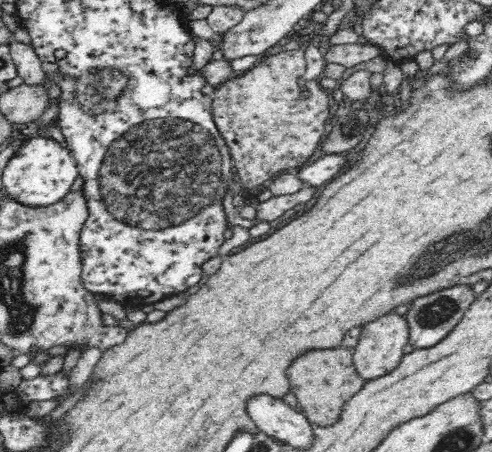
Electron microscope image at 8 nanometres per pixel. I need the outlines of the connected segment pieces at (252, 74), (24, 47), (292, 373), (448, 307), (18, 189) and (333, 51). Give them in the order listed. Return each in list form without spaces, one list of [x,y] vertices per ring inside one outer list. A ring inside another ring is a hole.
[[[294,49],[282,51],[253,66],[244,73],[239,73],[235,78],[223,82],[212,93],[212,118],[222,135],[230,151],[236,174],[242,184],[242,194],[256,196],[256,192],[264,188],[266,183],[276,178],[278,175],[290,170],[290,168],[300,168],[320,146],[320,140],[326,132],[326,120],[330,116],[328,109],[328,94],[319,85],[319,78],[304,80],[306,74],[306,60],[304,60],[304,50]],[[302,86],[310,92],[309,97],[302,98]]]
[[[14,40],[9,44],[9,49],[16,65],[18,75],[26,84],[38,84],[44,80],[42,61],[33,45],[20,43]]]
[[[344,346],[333,349],[314,350],[306,358],[298,358],[288,373],[291,391],[297,398],[307,419],[321,427],[332,426],[340,420],[345,402],[361,392],[368,382],[356,371],[353,361],[353,349]]]
[[[456,285],[448,289],[439,290],[438,293],[428,294],[411,303],[409,311],[405,314],[410,325],[409,343],[415,349],[432,349],[443,341],[449,332],[464,318],[465,312],[475,302],[473,290],[467,285]]]
[[[34,135],[9,158],[3,169],[1,184],[7,196],[18,204],[46,208],[61,201],[72,190],[72,184],[78,176],[77,162],[68,146],[61,146],[47,135]]]
[[[366,42],[364,44],[336,44],[323,50],[326,63],[340,64],[347,69],[362,65],[381,55],[378,47]]]

